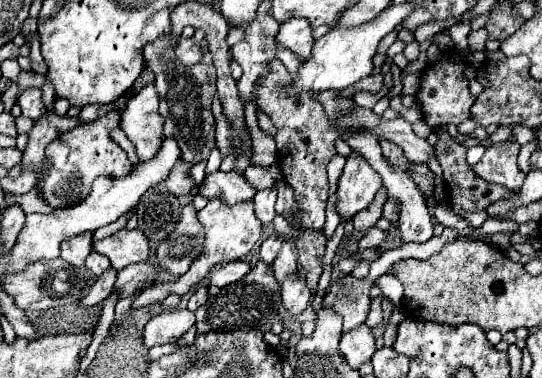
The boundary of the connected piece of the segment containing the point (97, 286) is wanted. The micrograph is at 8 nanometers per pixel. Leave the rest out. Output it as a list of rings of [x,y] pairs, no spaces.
[[[110,268],[106,274],[102,274],[102,276],[94,282],[94,286],[92,286],[92,290],[86,294],[86,298],[80,300],[80,306],[92,308],[92,306],[100,304],[100,302],[102,302],[102,300],[112,292],[114,282],[116,282],[116,270]]]

